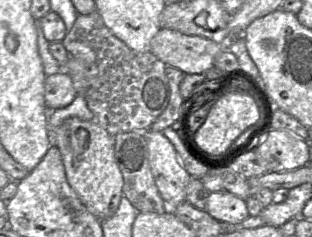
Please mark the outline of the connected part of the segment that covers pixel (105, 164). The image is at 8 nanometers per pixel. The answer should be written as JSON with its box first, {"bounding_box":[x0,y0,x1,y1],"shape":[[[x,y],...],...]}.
{"bounding_box":[52,117,123,221],"shape":[[[70,117],[52,131],[52,144],[61,153],[69,185],[88,211],[100,221],[113,216],[123,197],[123,176],[114,154],[114,136],[96,121]]]}

